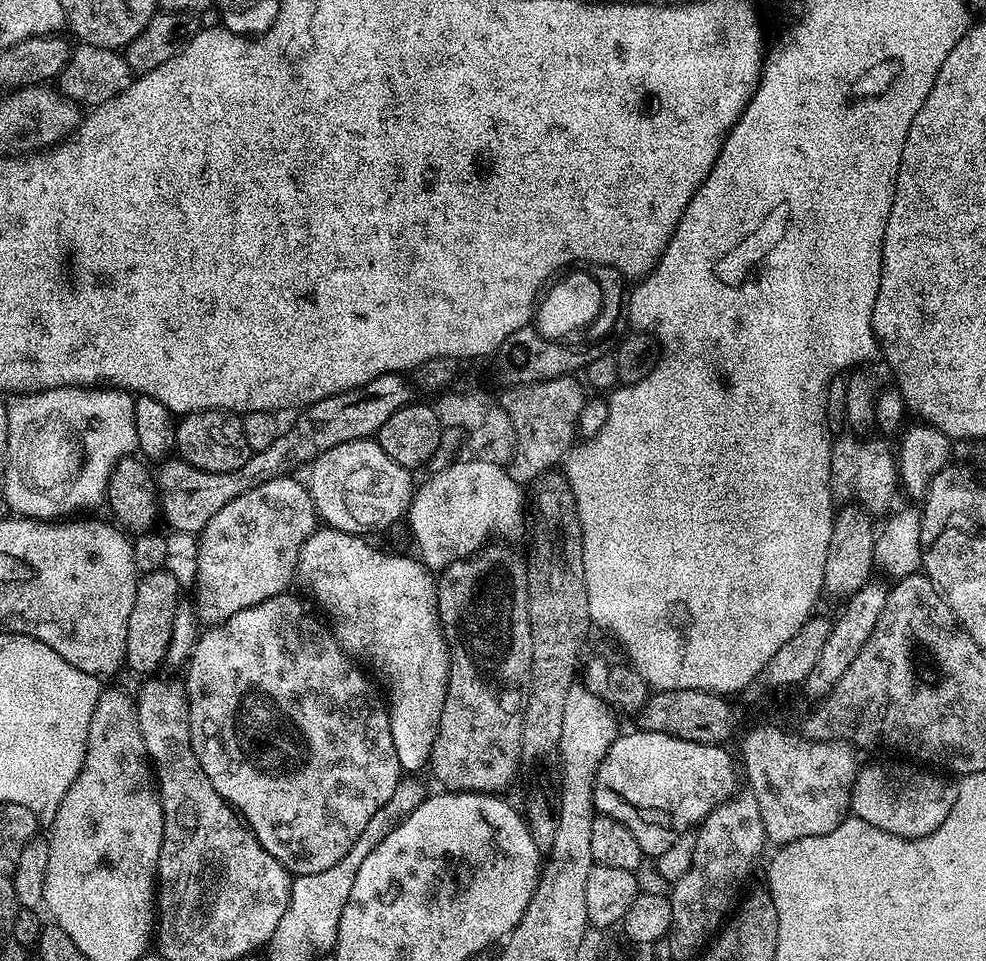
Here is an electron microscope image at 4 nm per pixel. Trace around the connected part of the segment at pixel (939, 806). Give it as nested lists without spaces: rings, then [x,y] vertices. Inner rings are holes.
[[[892,760],[889,764],[868,764],[856,773],[856,781],[852,787],[851,815],[862,818],[862,822],[870,822],[870,826],[878,826],[878,830],[886,830],[886,834],[898,834],[898,838],[917,840],[926,834],[934,834],[942,822],[946,822],[946,814],[950,814],[958,795],[958,788],[939,771],[927,772],[927,767],[917,766],[912,762],[899,764]]]

